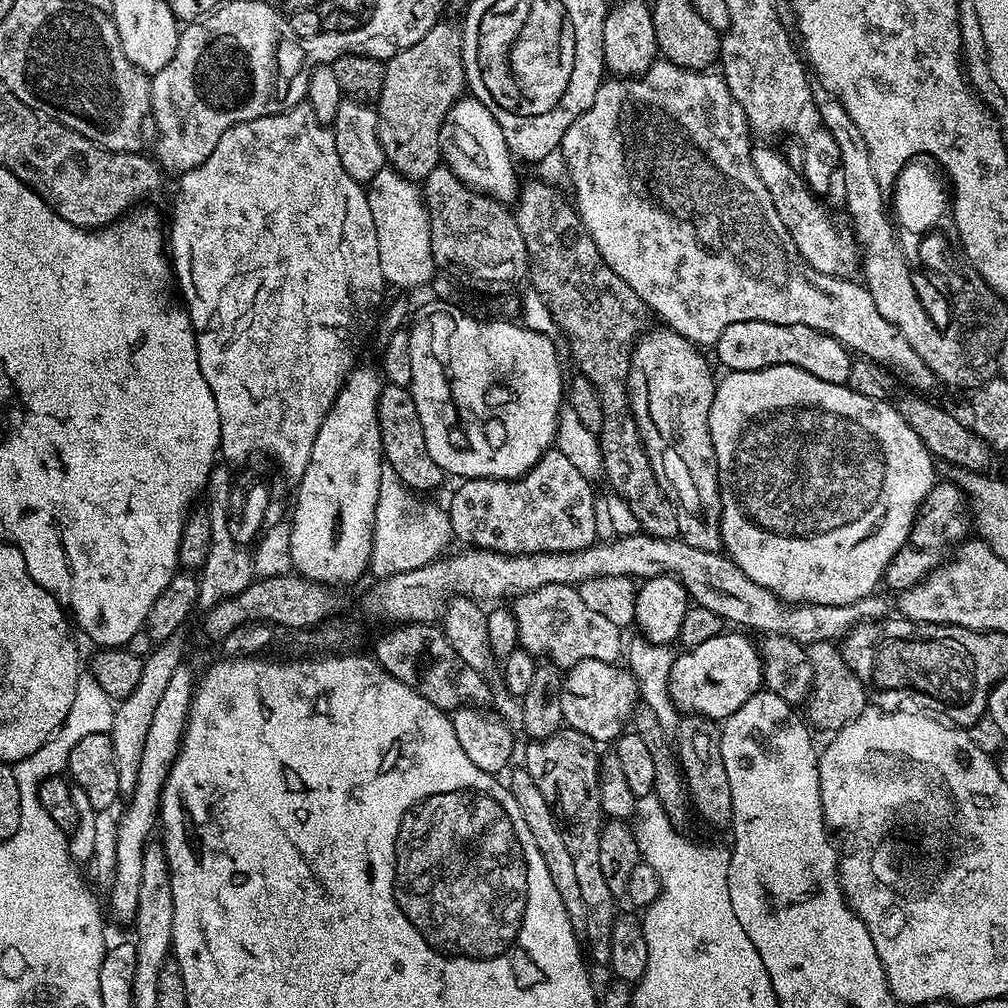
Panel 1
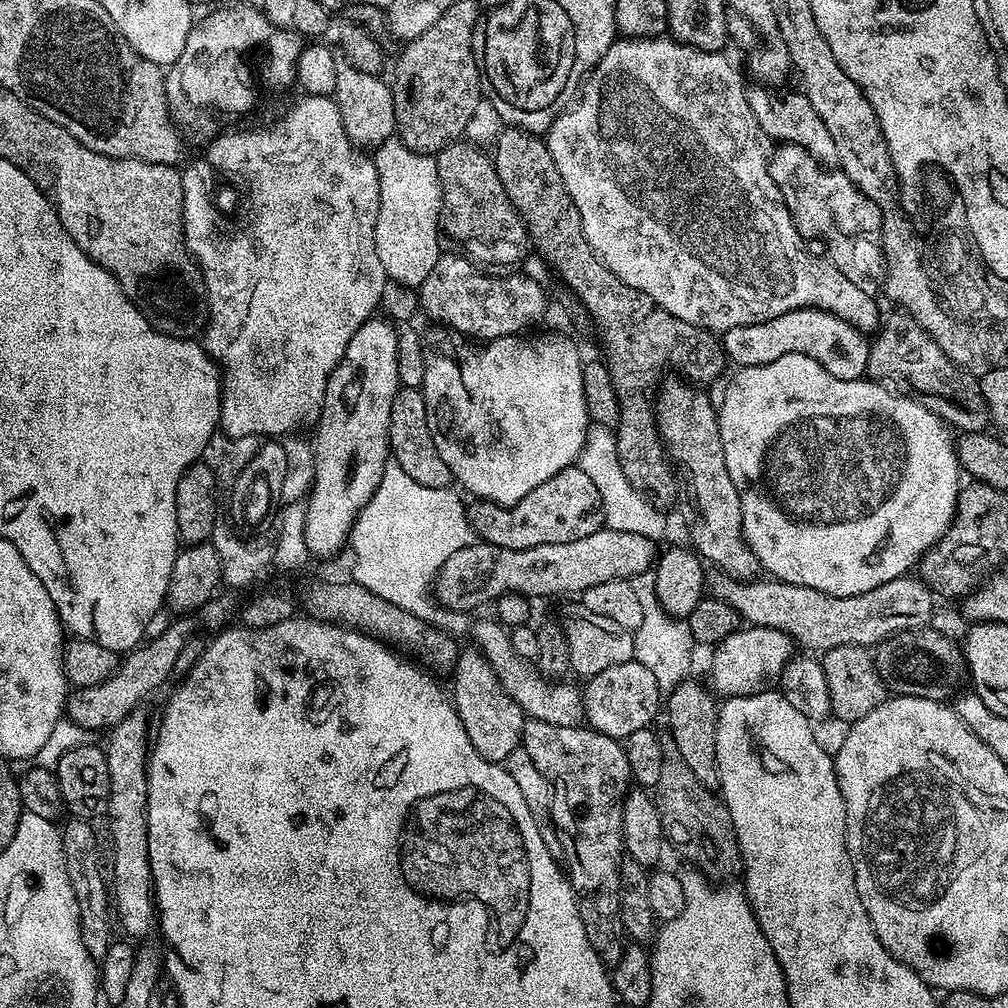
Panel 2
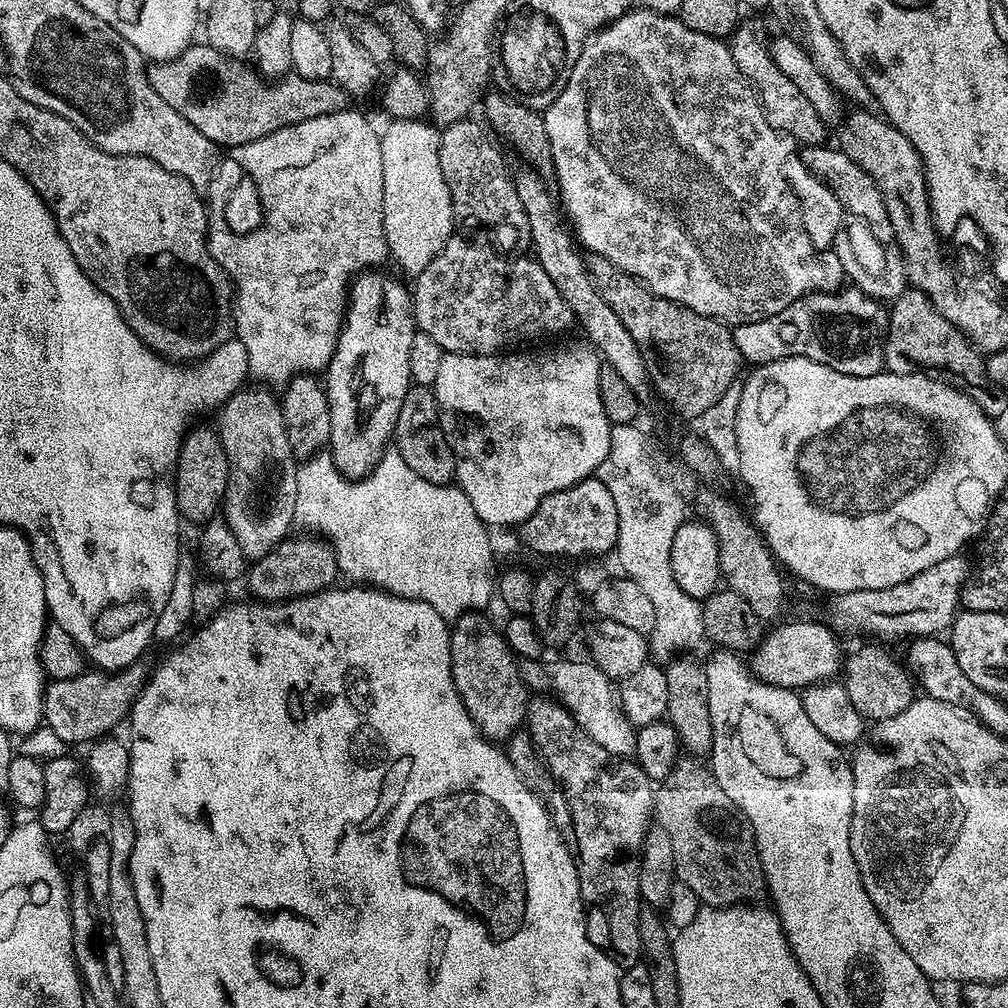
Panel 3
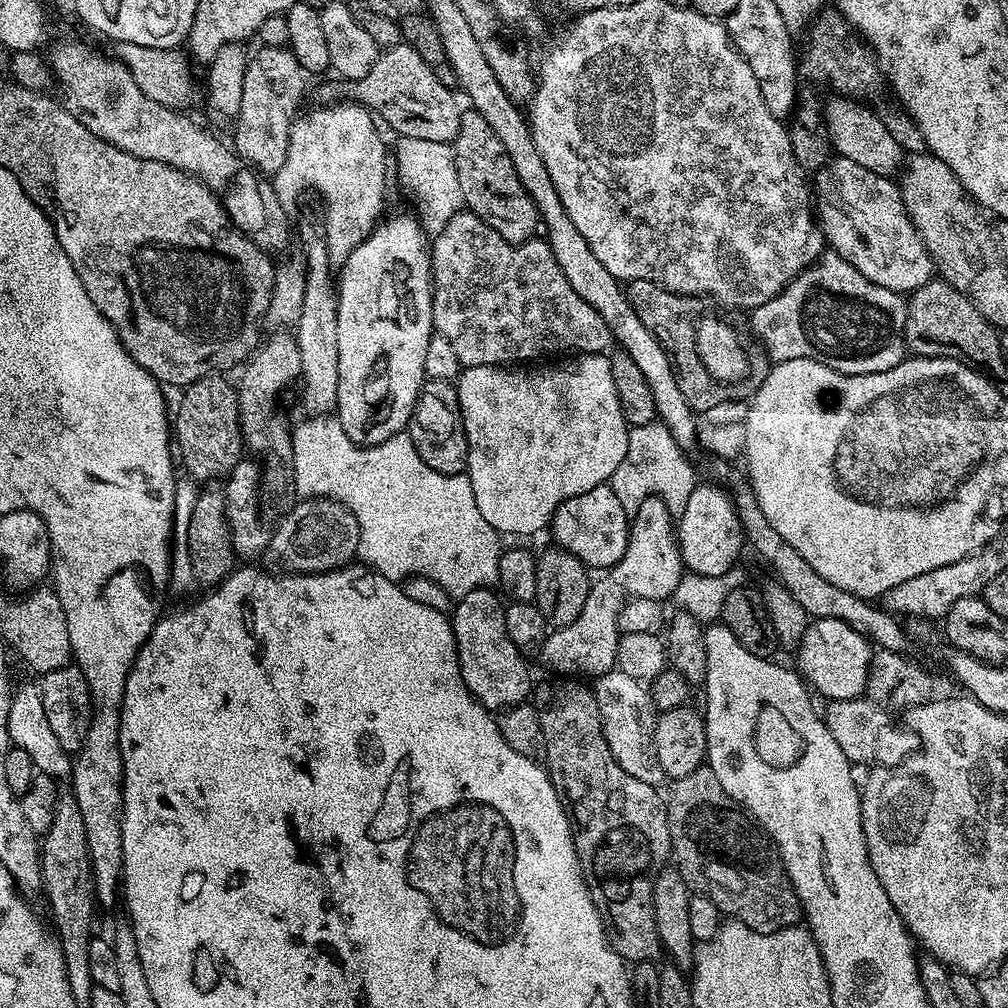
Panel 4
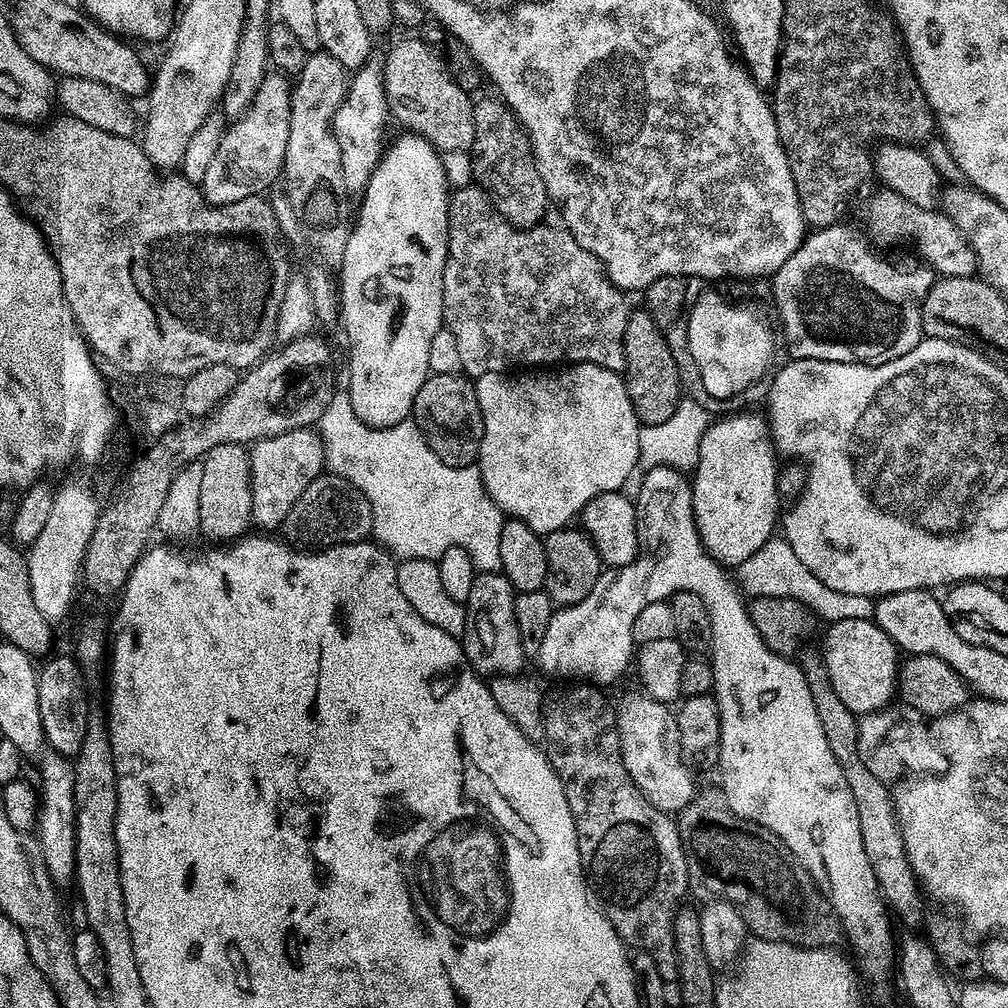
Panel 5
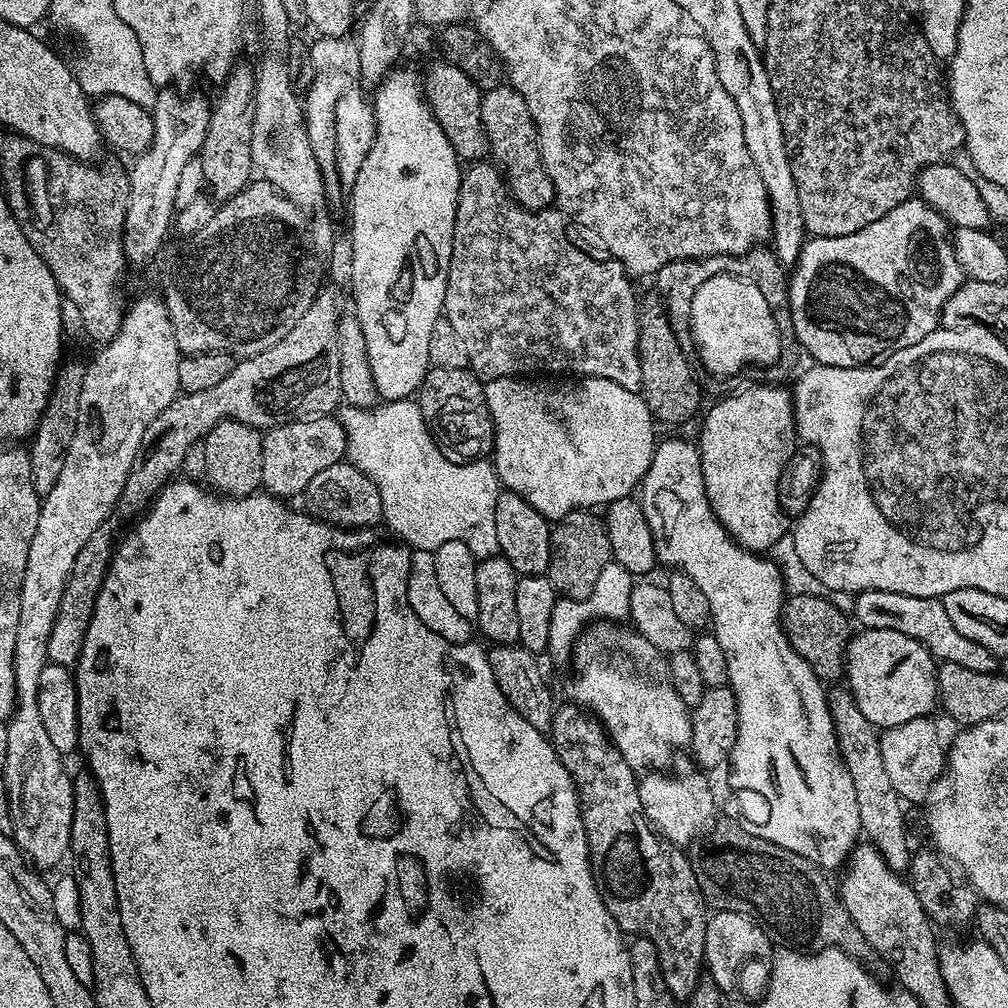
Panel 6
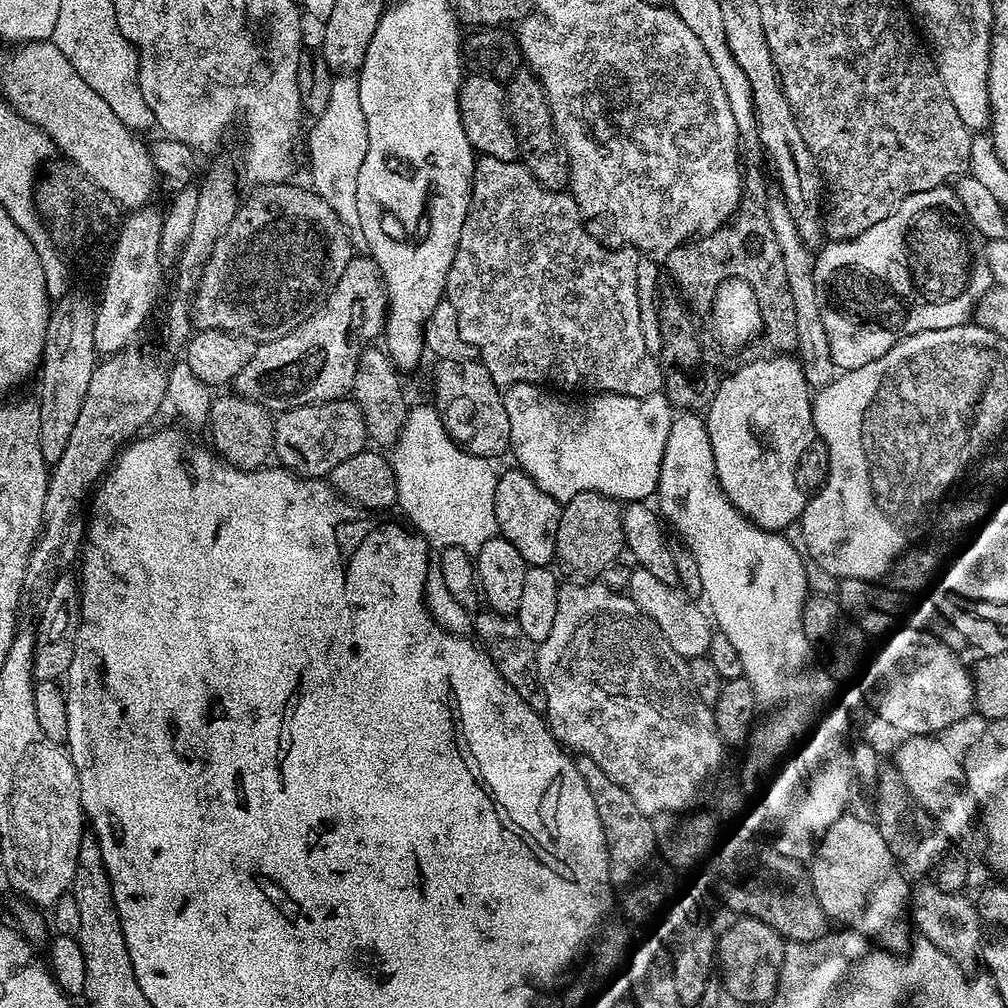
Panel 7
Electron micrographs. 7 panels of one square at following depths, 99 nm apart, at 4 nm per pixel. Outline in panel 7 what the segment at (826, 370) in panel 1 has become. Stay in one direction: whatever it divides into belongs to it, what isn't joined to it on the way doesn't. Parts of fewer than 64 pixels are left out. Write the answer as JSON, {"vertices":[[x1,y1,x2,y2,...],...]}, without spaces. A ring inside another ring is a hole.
{"vertices":[[941,186,922,190,918,194,910,194,895,208,882,222,872,226,865,233,858,234,855,240,833,240,825,243,815,253,813,266,813,280,820,301,820,313,822,314,822,326,826,326,826,338,830,338,830,358,834,358,837,369,847,370,866,366,866,362,874,362,882,358,882,354,890,351,896,343,907,336,913,336,926,330,946,330,959,324,967,324,973,319,976,304,993,287,992,271,988,265,988,259,984,253,986,241,979,232,973,230,964,217,964,203,958,198,955,187]]}

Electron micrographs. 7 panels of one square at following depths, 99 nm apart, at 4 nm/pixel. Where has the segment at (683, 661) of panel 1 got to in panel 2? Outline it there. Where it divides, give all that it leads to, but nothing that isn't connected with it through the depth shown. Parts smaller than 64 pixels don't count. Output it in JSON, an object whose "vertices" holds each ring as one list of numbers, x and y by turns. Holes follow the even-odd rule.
{"vertices":[[741,626,721,644,715,645,712,656,712,684,717,697,753,696,759,692,771,692,779,685,782,670,794,655,792,639,780,630]]}

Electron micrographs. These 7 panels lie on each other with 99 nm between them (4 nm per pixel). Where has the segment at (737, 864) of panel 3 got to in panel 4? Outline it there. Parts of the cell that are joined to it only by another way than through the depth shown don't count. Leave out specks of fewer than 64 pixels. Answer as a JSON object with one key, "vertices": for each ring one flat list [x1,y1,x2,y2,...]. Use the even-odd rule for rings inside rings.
{"vertices":[[701,766,698,770,694,770,694,774,686,774,686,778,675,781,671,787,672,793,667,793,666,796,668,825,670,826,670,838,672,839,671,859,674,861,675,867,679,868,681,878,688,883,689,889,697,896,710,898,710,902,714,902,714,906,718,906,718,910,725,917,742,921,746,926,750,926,750,930,758,930,762,934,770,934,783,928,797,927,802,920,800,900,792,889,792,883,784,875,784,864,780,860,780,853,777,852,775,844,767,839,765,833,757,827,752,817,747,815,744,809,730,798,730,794,726,794,726,790,722,790,722,782,718,782,718,778,714,778,714,770,707,766]]}

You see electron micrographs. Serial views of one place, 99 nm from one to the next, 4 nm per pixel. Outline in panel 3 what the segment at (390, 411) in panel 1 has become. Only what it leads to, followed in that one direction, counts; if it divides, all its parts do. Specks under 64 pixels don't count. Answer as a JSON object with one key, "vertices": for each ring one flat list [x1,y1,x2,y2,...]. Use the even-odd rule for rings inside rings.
{"vertices":[[413,386,402,398,402,410,398,410,398,422,394,433,394,451,402,454,402,462,431,484,451,485,456,479,456,459,440,428,440,411,436,393,428,386]]}

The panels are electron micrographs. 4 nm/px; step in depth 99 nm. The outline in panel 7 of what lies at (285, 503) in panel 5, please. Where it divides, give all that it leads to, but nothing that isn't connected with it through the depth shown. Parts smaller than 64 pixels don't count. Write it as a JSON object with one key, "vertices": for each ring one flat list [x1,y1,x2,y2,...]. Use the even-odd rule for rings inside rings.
{"vertices":[[331,400,310,406,298,406,275,417,274,456,283,467,305,478,331,477,338,462,365,451,369,443,366,422,355,400]]}

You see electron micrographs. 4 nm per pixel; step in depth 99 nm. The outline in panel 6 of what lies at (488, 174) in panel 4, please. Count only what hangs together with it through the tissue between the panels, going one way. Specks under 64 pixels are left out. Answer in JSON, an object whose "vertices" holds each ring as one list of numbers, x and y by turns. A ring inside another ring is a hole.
{"vertices":[[502,82,494,90,483,93,480,98,482,106,482,124,488,135,490,156,498,165,503,177,508,181,508,191,523,208,537,209,553,207,556,187,552,184,550,174,546,174,540,157,538,130,526,106,526,98,517,88]]}

